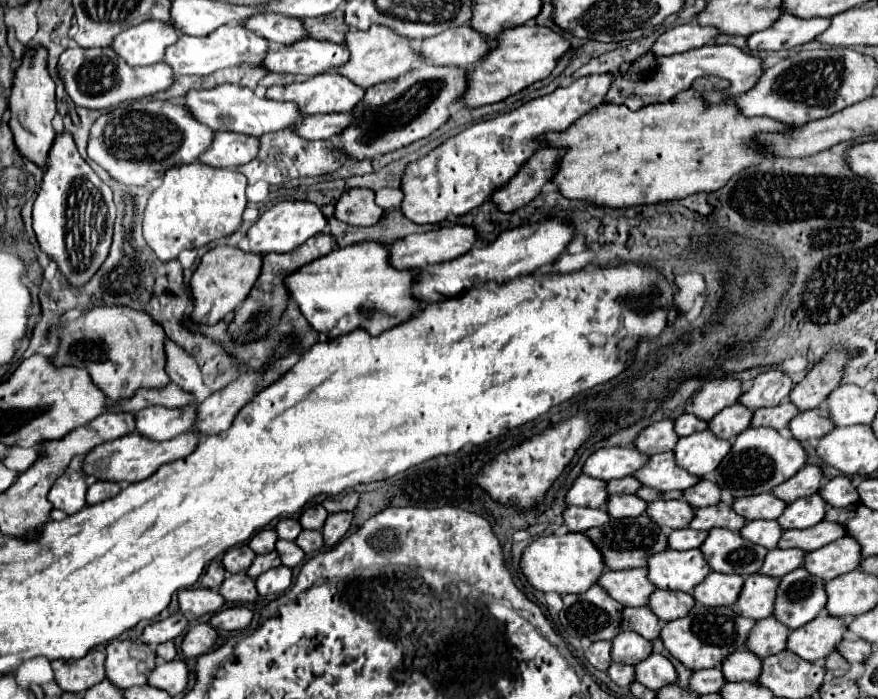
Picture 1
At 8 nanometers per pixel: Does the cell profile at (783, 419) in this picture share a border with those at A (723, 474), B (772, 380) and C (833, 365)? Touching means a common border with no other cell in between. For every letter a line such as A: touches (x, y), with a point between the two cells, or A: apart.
A: touches (768, 427)
B: touches (769, 406)
C: touches (793, 404)

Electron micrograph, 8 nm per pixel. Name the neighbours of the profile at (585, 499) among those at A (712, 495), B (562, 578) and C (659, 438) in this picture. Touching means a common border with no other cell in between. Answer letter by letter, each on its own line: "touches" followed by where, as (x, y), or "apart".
A: apart
B: apart
C: apart

